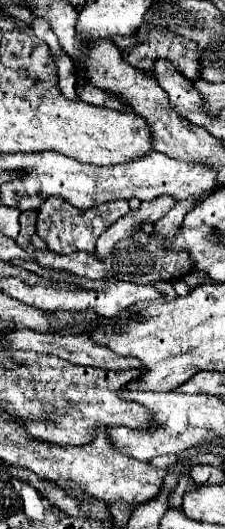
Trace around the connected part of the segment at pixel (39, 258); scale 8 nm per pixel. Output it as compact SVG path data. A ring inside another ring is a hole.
M176 203L174 209L170 209L158 223L154 223L154 231L150 233L150 241L142 247L134 239L124 239L114 245L114 251L106 259L96 259L96 255L88 253L70 253L70 255L58 255L52 251L40 251L34 249L34 261L40 267L48 269L64 269L68 273L88 277L88 279L104 279L104 277L116 277L120 281L132 281L132 283L154 283L154 281L172 281L172 279L181 279L188 275L194 269L194 261L190 259L188 251L168 251L162 243L168 237L174 237L178 229L182 227L184 215L194 207L196 203Z

